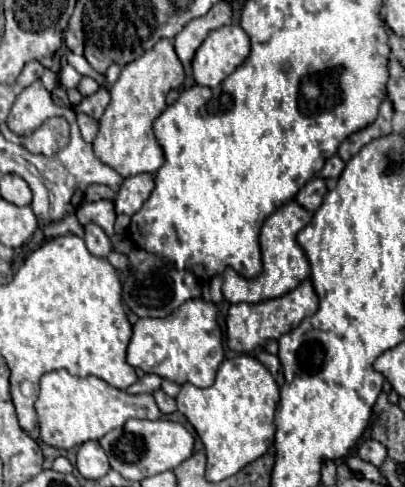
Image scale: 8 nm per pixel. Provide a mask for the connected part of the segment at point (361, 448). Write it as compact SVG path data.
M366 439L366 441L360 441L356 445L356 455L366 461L366 463L372 463L374 467L380 467L386 459L386 449L384 445L380 445L378 441L374 439Z

